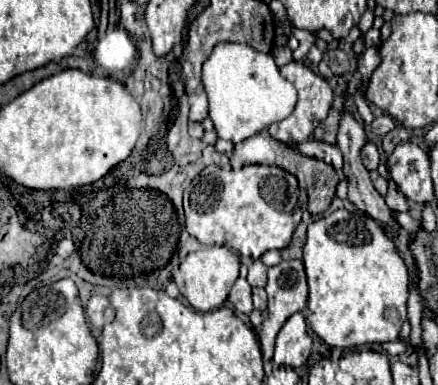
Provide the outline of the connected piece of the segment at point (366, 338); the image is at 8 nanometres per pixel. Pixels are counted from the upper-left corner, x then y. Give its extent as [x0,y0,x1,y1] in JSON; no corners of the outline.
[304,209,410,347]

